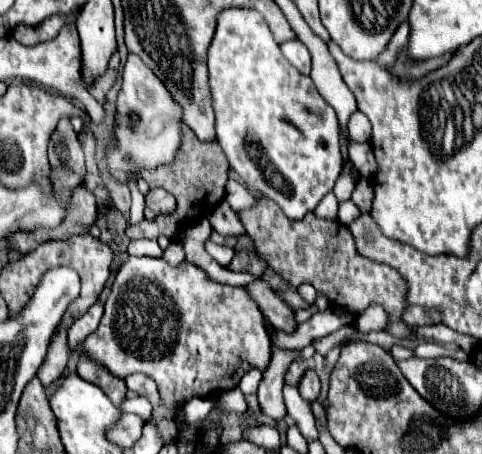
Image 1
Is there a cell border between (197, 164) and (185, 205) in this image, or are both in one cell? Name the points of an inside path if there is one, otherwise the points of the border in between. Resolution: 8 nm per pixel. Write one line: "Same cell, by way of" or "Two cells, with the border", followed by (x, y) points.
Same cell, by way of (184, 185)

